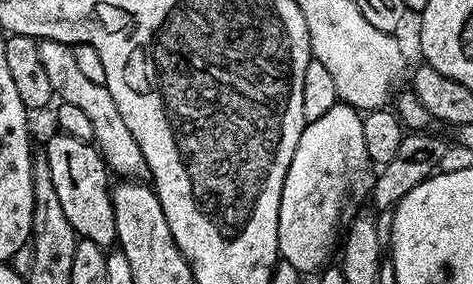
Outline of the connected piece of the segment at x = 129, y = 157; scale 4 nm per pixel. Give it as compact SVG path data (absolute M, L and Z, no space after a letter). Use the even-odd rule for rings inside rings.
M42 40L39 43L39 58L43 61L43 68L47 78L51 81L54 97L58 101L77 106L88 119L94 130L92 143L101 153L110 173L121 178L137 178L140 172L146 171L143 150L139 148L139 142L135 142L135 134L127 130L123 122L123 114L119 114L119 106L115 106L115 98L105 89L104 84L90 82L75 64L73 48L63 40Z

